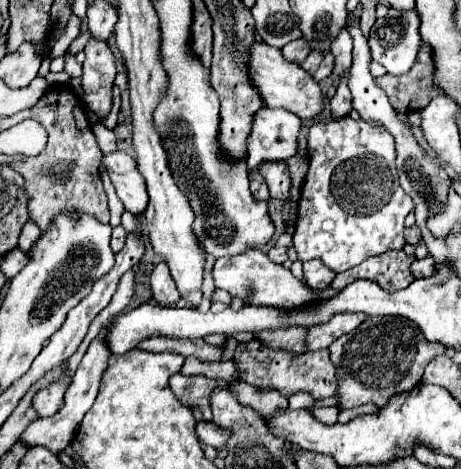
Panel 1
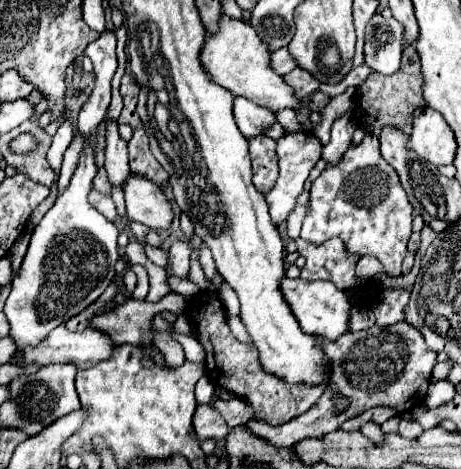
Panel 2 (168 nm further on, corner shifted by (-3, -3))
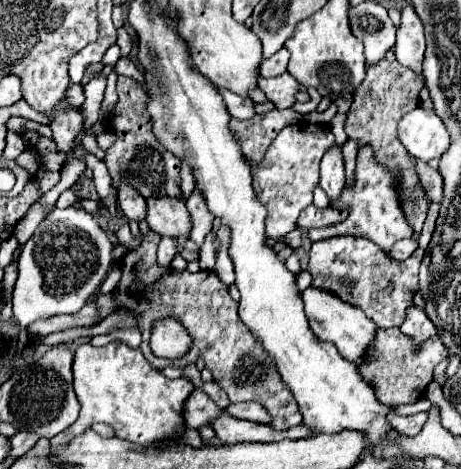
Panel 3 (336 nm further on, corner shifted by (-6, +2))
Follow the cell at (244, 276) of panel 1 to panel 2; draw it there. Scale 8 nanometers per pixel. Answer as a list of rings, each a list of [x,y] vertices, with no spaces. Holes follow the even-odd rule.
[[[284,278],[282,280],[282,292],[284,298],[288,300],[294,316],[300,322],[300,328],[306,334],[314,334],[314,336],[322,336],[326,340],[338,340],[342,334],[346,334],[350,330],[350,302],[346,298],[346,294],[342,290],[338,290],[332,282],[308,282],[308,280],[290,280]]]

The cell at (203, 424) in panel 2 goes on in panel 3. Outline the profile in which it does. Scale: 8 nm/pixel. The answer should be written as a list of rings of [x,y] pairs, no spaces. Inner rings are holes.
[[[195,389],[185,403],[183,417],[185,417],[187,427],[201,429],[205,425],[211,425],[211,421],[215,421],[221,413],[223,413],[223,409],[209,395]]]

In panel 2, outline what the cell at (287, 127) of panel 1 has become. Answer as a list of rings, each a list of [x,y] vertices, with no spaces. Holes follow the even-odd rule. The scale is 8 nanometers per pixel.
[[[242,96],[234,98],[234,118],[236,118],[240,132],[246,138],[260,136],[264,128],[268,128],[276,122],[276,116],[270,110],[260,108]]]

